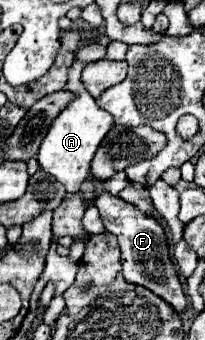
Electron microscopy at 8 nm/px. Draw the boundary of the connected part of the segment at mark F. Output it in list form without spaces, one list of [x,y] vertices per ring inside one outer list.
[[[108,192],[98,194],[94,204],[100,210],[100,218],[104,222],[104,228],[118,236],[120,250],[122,250],[122,274],[124,274],[124,278],[132,284],[140,284],[140,286],[152,290],[154,294],[164,298],[168,304],[172,304],[172,308],[176,312],[182,312],[188,304],[188,298],[186,298],[186,292],[182,290],[178,274],[172,266],[166,234],[164,234],[160,222],[152,216],[144,216],[136,206],[132,206],[132,204],[124,202],[122,198],[112,196]]]

